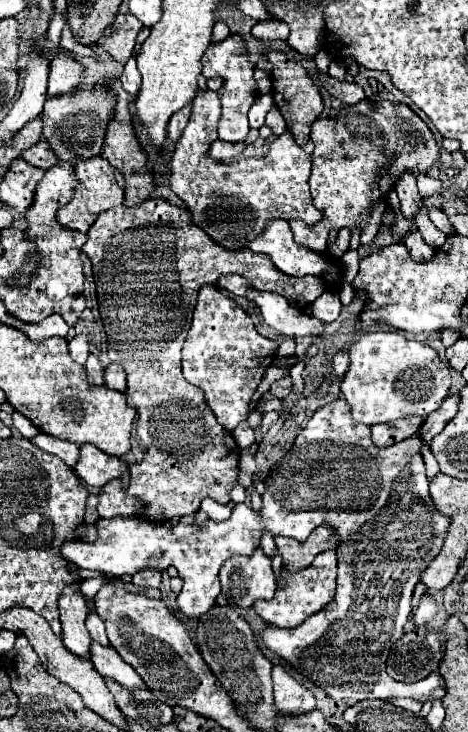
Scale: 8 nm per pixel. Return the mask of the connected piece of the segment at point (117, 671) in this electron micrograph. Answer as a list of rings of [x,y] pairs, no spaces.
[[[92,641],[90,647],[90,661],[94,663],[96,671],[102,677],[112,677],[116,679],[122,687],[146,687],[144,681],[140,679],[140,675],[114,651],[114,647],[102,647],[100,643]]]

